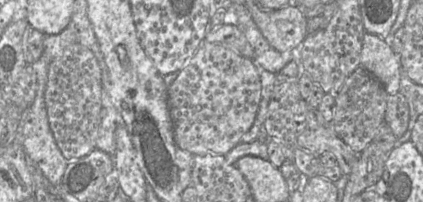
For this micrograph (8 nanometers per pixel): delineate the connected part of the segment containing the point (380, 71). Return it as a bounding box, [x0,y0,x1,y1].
[360,33,400,95]

